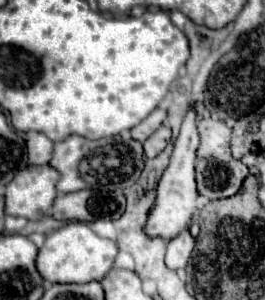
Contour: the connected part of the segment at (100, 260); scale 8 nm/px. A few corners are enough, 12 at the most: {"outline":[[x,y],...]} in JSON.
{"outline":[[86,223],[46,235],[36,267],[50,283],[100,281],[118,247]]}

